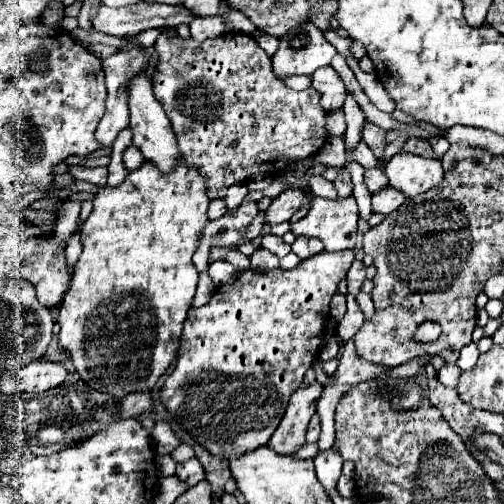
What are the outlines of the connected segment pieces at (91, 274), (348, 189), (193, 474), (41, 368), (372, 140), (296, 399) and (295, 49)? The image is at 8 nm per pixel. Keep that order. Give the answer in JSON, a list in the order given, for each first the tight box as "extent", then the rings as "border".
[{"extent":[58,159,208,397],"border":[[[184,159],[178,161],[178,167],[170,175],[162,175],[154,163],[144,161],[142,167],[128,171],[120,185],[102,187],[94,195],[94,209],[80,227],[82,255],[74,267],[70,291],[60,305],[58,341],[72,355],[82,381],[96,391],[114,397],[124,397],[132,391],[150,391],[174,359],[182,323],[198,283],[192,255],[208,223],[208,203],[206,177],[198,167],[186,165]]]},{"extent":[333,169,352,197],"border":[[[348,169],[342,171],[342,179],[337,178],[333,183],[339,197],[348,197],[348,195],[352,195],[352,179],[350,179]]]},{"extent":[176,457,206,485],"border":[[[192,457],[192,459],[184,461],[184,463],[178,463],[176,475],[178,475],[182,481],[186,481],[188,485],[196,485],[198,481],[204,479],[206,473],[204,473],[204,467],[202,467],[200,459],[198,459],[198,457]]]},{"extent":[18,359,68,393],"border":[[[36,359],[18,371],[18,381],[20,381],[18,387],[20,391],[26,391],[26,393],[42,393],[62,385],[66,377],[68,377],[68,371],[60,363]]]},{"extent":[362,121,386,159],"border":[[[366,121],[364,129],[362,129],[362,137],[364,137],[364,142],[372,149],[374,155],[378,159],[382,159],[382,151],[386,147],[384,145],[384,129],[380,129],[380,127]]]},{"extent":[268,381,324,455],"border":[[[318,381],[312,385],[302,383],[298,389],[292,391],[288,409],[286,409],[278,429],[274,431],[274,435],[268,441],[268,445],[276,453],[290,455],[300,445],[306,443],[306,437],[304,437],[306,427],[308,427],[310,417],[316,413],[316,403],[318,403],[322,391],[324,391],[324,387]]]},{"extent":[272,21,336,77],"border":[[[306,21],[306,23],[298,25],[298,27],[294,27],[294,31],[288,31],[280,39],[280,47],[278,47],[276,55],[272,57],[272,67],[274,67],[274,73],[278,77],[282,77],[282,75],[310,75],[318,67],[330,65],[330,61],[332,61],[334,55],[336,55],[336,49],[324,37],[324,31],[318,29],[314,23]]]}]

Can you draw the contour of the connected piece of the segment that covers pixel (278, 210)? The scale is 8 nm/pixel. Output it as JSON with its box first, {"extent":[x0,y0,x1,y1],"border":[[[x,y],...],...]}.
{"extent":[266,187,312,225],"border":[[[290,187],[286,191],[282,191],[266,209],[266,223],[276,225],[282,221],[288,221],[298,209],[302,209],[304,205],[310,205],[312,197],[306,193],[306,189],[298,189],[298,187]]]}

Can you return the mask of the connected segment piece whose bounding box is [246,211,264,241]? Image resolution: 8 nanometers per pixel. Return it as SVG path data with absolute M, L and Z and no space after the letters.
M260 211L260 213L254 217L254 221L250 223L250 227L248 227L248 231L246 231L246 239L248 239L248 241L254 241L254 239L260 237L262 223L264 223L264 211Z

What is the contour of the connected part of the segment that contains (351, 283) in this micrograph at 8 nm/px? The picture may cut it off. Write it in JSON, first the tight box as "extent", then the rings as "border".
{"extent":[346,261,366,297],"border":[[[355,261],[350,267],[350,274],[347,274],[346,277],[348,293],[356,297],[362,291],[362,283],[366,279],[365,264],[362,261]]]}

